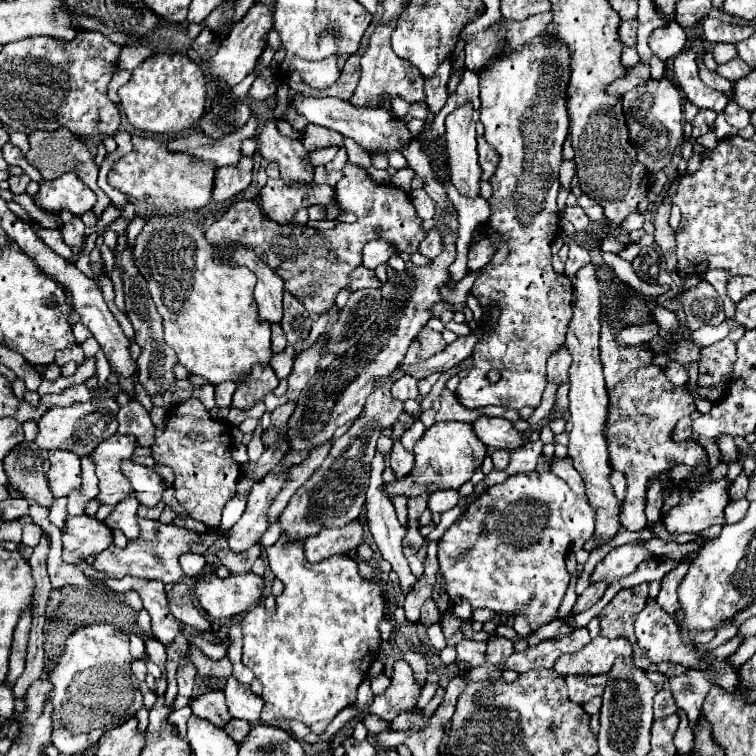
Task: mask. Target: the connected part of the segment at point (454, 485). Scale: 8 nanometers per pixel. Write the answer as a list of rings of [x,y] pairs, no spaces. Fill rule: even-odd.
[[[434,423],[426,429],[424,437],[414,447],[414,469],[404,479],[394,479],[386,485],[386,493],[394,495],[400,493],[404,497],[416,497],[420,493],[434,493],[440,489],[460,489],[466,481],[472,479],[474,471],[482,465],[488,447],[476,437],[470,423]]]

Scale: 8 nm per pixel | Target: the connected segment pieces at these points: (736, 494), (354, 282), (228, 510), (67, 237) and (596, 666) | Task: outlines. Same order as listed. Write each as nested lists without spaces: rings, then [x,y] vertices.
[[[742,473],[736,481],[732,482],[732,487],[730,487],[730,497],[732,497],[732,501],[744,497],[744,495],[746,495],[746,489],[748,489],[748,479],[746,479],[746,475]]]
[[[358,267],[352,271],[350,275],[350,291],[358,291],[358,289],[378,289],[380,281],[376,277],[374,271],[366,269],[366,267]]]
[[[236,494],[226,504],[223,513],[221,523],[219,525],[222,531],[228,532],[232,526],[240,519],[246,507],[246,495]]]
[[[74,217],[72,221],[68,221],[68,223],[64,223],[64,227],[60,229],[60,233],[62,233],[62,239],[66,241],[66,245],[76,245],[76,247],[80,247],[82,245],[82,241],[84,241],[84,223],[82,223],[82,219],[80,217]]]
[[[596,637],[592,639],[584,651],[576,651],[570,655],[560,655],[554,671],[560,677],[568,675],[600,675],[606,673],[616,657],[624,657],[628,665],[632,665],[632,647],[626,639],[606,639]]]

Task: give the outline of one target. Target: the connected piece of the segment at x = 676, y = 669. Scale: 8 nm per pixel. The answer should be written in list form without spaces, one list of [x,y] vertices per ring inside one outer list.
[[[662,662],[658,665],[658,670],[667,675],[669,678],[680,675],[680,673],[684,673],[684,671],[687,671],[689,669],[686,669],[685,667],[682,667],[680,664],[672,663],[672,662]]]

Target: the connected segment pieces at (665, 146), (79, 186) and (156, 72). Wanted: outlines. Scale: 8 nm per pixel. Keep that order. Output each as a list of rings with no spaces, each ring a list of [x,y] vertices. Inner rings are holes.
[[[648,79],[648,83],[634,87],[628,95],[622,97],[624,117],[630,131],[630,143],[638,153],[638,161],[646,165],[650,173],[664,169],[672,157],[676,147],[682,143],[682,127],[684,127],[684,113],[682,113],[682,95],[678,87],[670,79]]]
[[[70,171],[54,181],[44,181],[34,201],[38,207],[50,213],[70,209],[74,215],[84,215],[94,207],[96,195],[82,183],[82,179],[76,173]]]
[[[156,53],[140,63],[130,81],[118,91],[128,123],[152,133],[180,133],[192,127],[206,107],[206,79],[202,69],[178,53]]]

